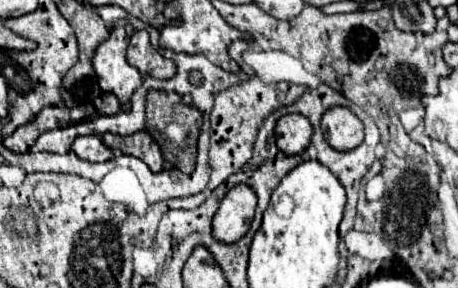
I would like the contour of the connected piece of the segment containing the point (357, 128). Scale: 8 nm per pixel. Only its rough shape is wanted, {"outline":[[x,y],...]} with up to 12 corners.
{"outline":[[342,106],[322,116],[326,142],[340,152],[364,140],[362,122]]}

